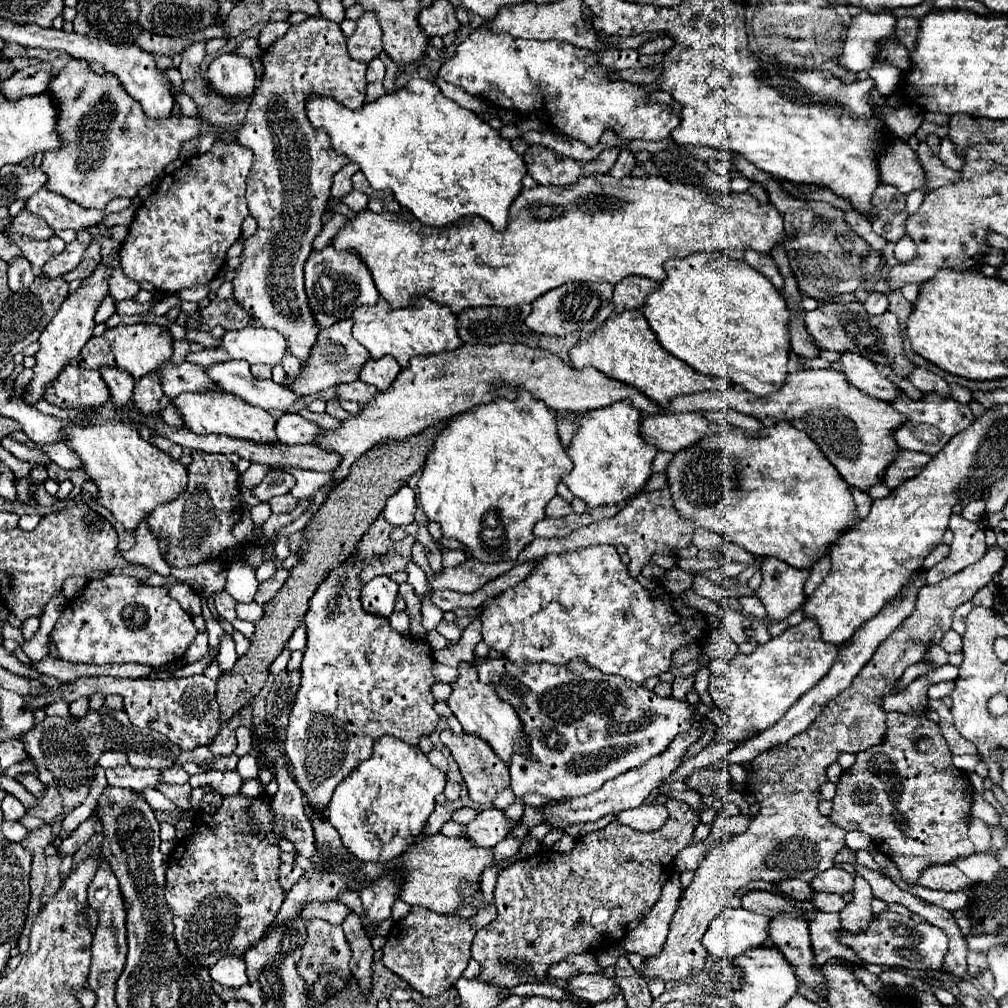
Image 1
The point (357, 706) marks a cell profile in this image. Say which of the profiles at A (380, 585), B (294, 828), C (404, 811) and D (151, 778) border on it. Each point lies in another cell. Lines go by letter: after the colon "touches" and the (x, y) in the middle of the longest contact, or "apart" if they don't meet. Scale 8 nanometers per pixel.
A: touches (364, 607)
B: touches (293, 778)
C: touches (364, 761)
D: apart

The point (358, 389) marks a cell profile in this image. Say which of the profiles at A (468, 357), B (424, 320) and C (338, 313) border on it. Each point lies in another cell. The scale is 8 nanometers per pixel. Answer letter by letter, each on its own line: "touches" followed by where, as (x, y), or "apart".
A: touches (372, 399)
B: apart
C: apart

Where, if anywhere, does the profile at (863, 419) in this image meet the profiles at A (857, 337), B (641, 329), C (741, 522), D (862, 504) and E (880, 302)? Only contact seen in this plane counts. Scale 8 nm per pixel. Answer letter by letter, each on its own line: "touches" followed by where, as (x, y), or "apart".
A: apart
B: touches (696, 393)
C: touches (817, 448)
D: touches (859, 489)
E: apart

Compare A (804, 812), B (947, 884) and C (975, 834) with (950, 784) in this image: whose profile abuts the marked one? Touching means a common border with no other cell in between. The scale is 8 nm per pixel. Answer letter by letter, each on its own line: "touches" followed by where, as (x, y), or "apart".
A: touches (894, 865)
B: touches (931, 866)
C: touches (968, 835)

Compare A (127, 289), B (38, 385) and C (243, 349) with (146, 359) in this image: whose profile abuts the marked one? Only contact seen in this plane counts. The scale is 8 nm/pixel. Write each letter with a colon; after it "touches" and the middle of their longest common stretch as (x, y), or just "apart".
A: apart
B: touches (83, 346)
C: apart

